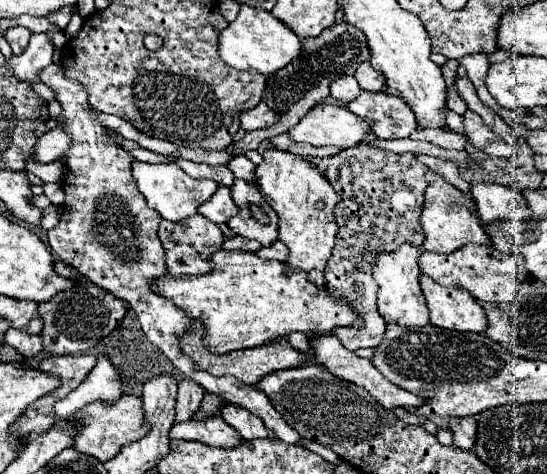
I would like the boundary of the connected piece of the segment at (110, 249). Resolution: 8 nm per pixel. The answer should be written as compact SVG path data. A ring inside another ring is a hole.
M52 63L46 67L42 81L58 93L58 101L64 109L62 115L68 119L64 127L74 139L74 145L66 153L68 173L64 179L66 185L62 185L66 201L62 205L58 225L48 231L48 245L54 249L56 257L78 269L92 283L114 293L116 297L126 299L136 311L148 341L154 343L182 375L202 385L208 393L218 393L228 403L236 403L238 407L258 415L280 441L298 445L302 437L298 437L298 431L286 425L262 391L254 389L252 385L242 385L242 381L230 375L214 377L202 369L194 369L194 361L182 353L180 333L186 333L192 321L172 301L158 297L158 293L150 289L150 281L156 281L166 273L164 249L158 239L158 225L162 217L156 209L146 205L146 199L132 179L130 165L134 159L116 147L114 141L110 141L102 123L88 109L88 93L74 79L66 79L60 65Z

